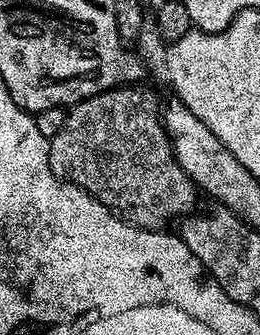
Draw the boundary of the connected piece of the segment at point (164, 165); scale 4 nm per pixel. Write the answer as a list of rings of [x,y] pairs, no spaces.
[[[120,85],[74,104],[67,112],[65,125],[61,125],[61,133],[49,140],[47,160],[59,179],[76,183],[128,223],[151,228],[154,223],[162,223],[164,218],[174,223],[180,213],[196,210],[197,188],[185,169],[175,160],[171,142],[163,130],[161,103],[155,100],[153,92],[135,89],[131,85]]]

